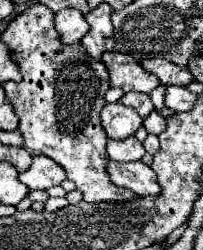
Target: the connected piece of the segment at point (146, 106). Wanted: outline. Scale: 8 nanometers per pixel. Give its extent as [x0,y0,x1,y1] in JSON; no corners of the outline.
[121,91,155,119]

